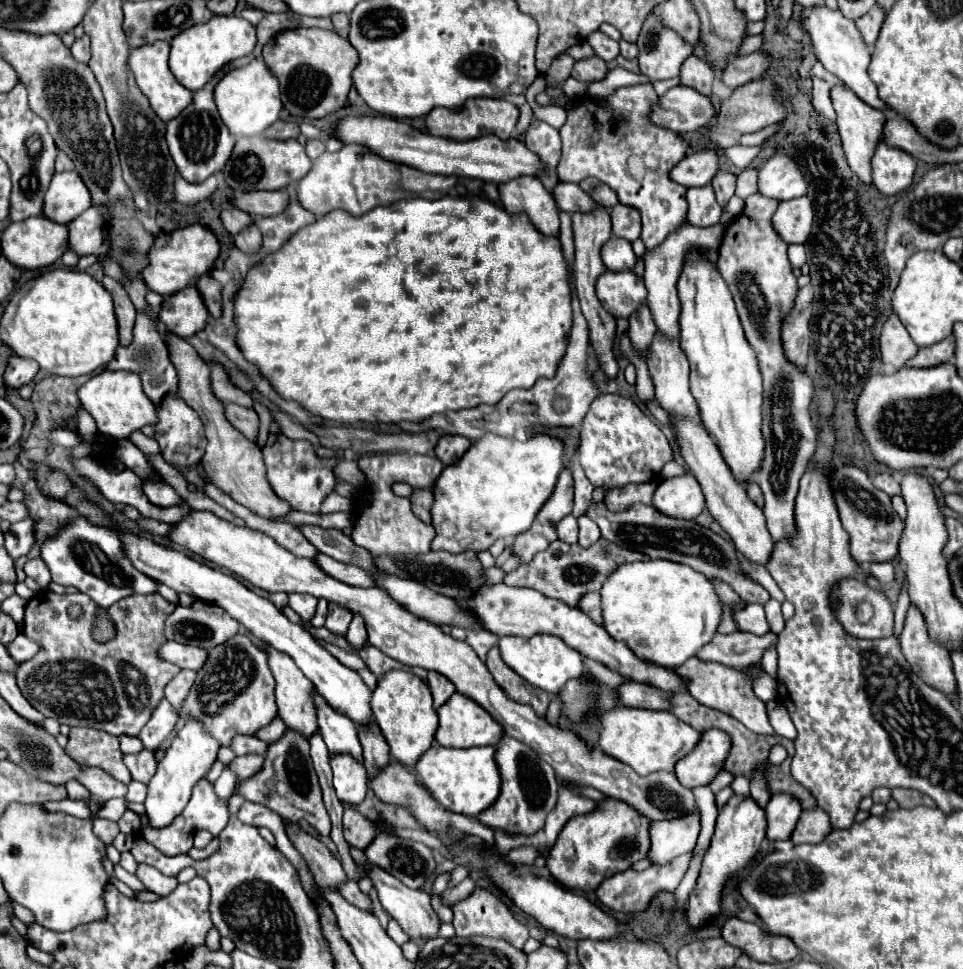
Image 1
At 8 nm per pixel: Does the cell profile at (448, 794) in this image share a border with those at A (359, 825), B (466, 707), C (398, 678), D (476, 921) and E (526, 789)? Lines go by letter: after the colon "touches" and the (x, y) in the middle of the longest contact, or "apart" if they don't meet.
A: apart
B: touches (463, 747)
C: touches (421, 755)
D: apart
E: touches (499, 784)

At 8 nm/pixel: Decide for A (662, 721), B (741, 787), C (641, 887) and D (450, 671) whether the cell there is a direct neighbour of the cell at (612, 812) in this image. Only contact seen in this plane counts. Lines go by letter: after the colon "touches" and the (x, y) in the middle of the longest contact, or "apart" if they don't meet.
A: apart
B: apart
C: touches (611, 876)
D: touches (631, 807)

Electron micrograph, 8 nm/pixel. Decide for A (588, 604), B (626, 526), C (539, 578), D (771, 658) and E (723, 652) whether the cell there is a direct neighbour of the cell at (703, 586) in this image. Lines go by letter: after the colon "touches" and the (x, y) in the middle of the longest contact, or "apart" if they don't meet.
A: touches (601, 609)
B: touches (684, 564)
C: touches (618, 567)
D: apart
E: touches (706, 645)

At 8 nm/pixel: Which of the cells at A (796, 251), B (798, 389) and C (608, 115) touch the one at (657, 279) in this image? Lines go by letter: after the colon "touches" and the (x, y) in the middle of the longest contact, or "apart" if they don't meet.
A: apart
B: touches (722, 238)
C: touches (667, 236)

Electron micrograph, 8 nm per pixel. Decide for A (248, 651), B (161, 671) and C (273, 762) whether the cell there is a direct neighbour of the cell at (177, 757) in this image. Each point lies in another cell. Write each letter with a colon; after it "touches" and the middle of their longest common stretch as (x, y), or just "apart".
A: touches (206, 728)
B: apart
C: apart

